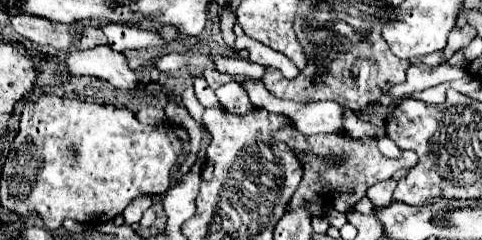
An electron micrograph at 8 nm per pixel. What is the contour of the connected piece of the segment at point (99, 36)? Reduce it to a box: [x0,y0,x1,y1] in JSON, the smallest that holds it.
[75,27,107,49]

